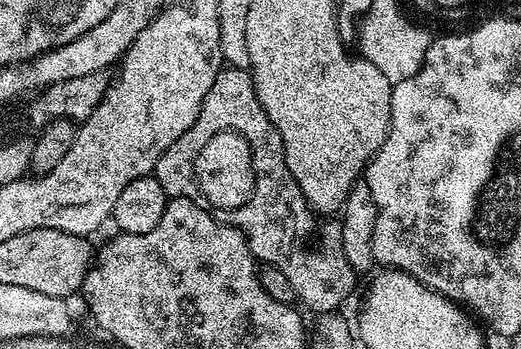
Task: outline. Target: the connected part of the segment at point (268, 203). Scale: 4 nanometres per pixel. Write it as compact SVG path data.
M223 68L211 84L211 92L201 105L199 116L163 156L159 156L155 177L163 184L169 198L197 199L198 185L194 183L195 148L201 147L210 139L212 131L224 127L237 127L253 137L261 150L263 181L258 187L257 198L249 206L238 209L236 214L227 216L226 224L236 226L245 239L258 263L268 264L279 269L291 280L296 301L302 307L310 306L314 315L320 316L336 311L349 298L353 285L359 282L359 276L347 262L343 252L343 232L340 221L329 216L319 216L303 196L295 176L287 168L283 140L271 124L267 112L259 104L253 87L253 75L249 70Z

